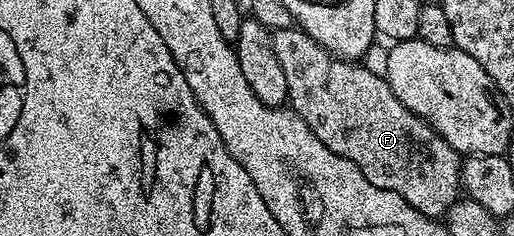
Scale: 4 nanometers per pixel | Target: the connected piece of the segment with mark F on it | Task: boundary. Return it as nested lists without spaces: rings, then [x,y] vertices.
[[[298,26],[290,28],[277,28],[271,32],[273,54],[277,62],[281,62],[281,71],[285,74],[285,86],[289,107],[333,150],[333,154],[343,156],[349,162],[356,164],[365,174],[373,186],[381,190],[396,192],[413,210],[432,218],[446,217],[448,210],[460,199],[461,185],[459,182],[459,169],[461,156],[433,130],[429,122],[425,122],[417,114],[405,106],[393,94],[389,82],[382,75],[379,76],[371,68],[366,68],[363,62],[342,60],[325,50],[309,34],[305,34]]]

